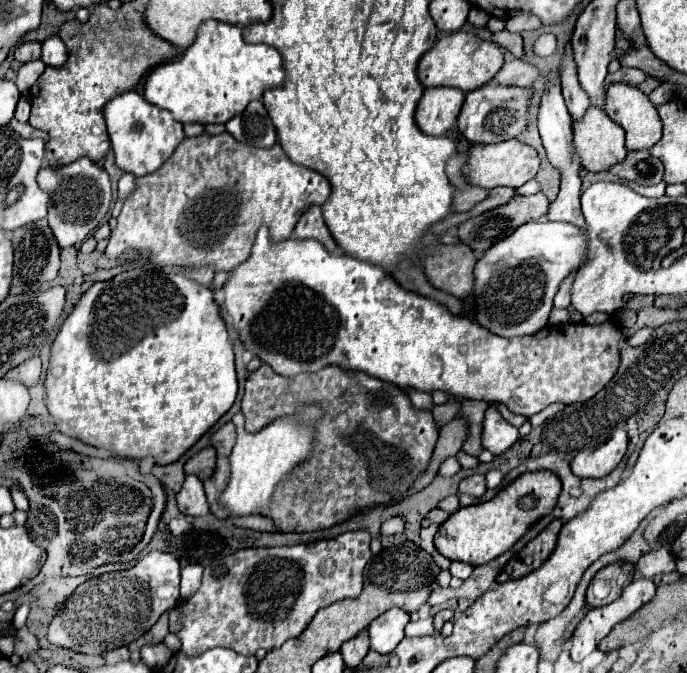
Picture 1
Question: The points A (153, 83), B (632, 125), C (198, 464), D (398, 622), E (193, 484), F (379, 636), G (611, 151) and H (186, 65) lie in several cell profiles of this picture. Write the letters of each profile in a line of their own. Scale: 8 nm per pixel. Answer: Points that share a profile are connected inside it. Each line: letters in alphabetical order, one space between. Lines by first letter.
A H
B
C
D F
E
G

